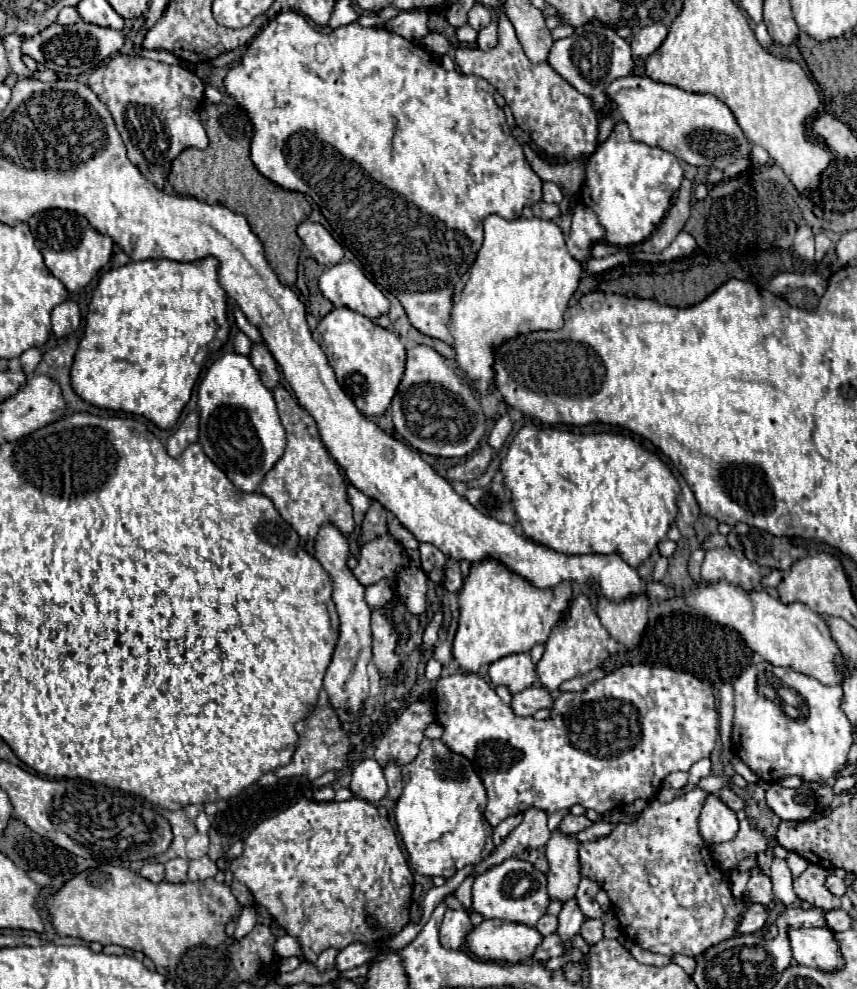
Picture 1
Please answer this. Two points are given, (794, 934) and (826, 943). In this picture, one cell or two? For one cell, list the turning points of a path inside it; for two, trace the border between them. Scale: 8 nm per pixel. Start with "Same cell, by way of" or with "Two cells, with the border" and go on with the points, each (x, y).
Same cell, by way of (810, 942)

